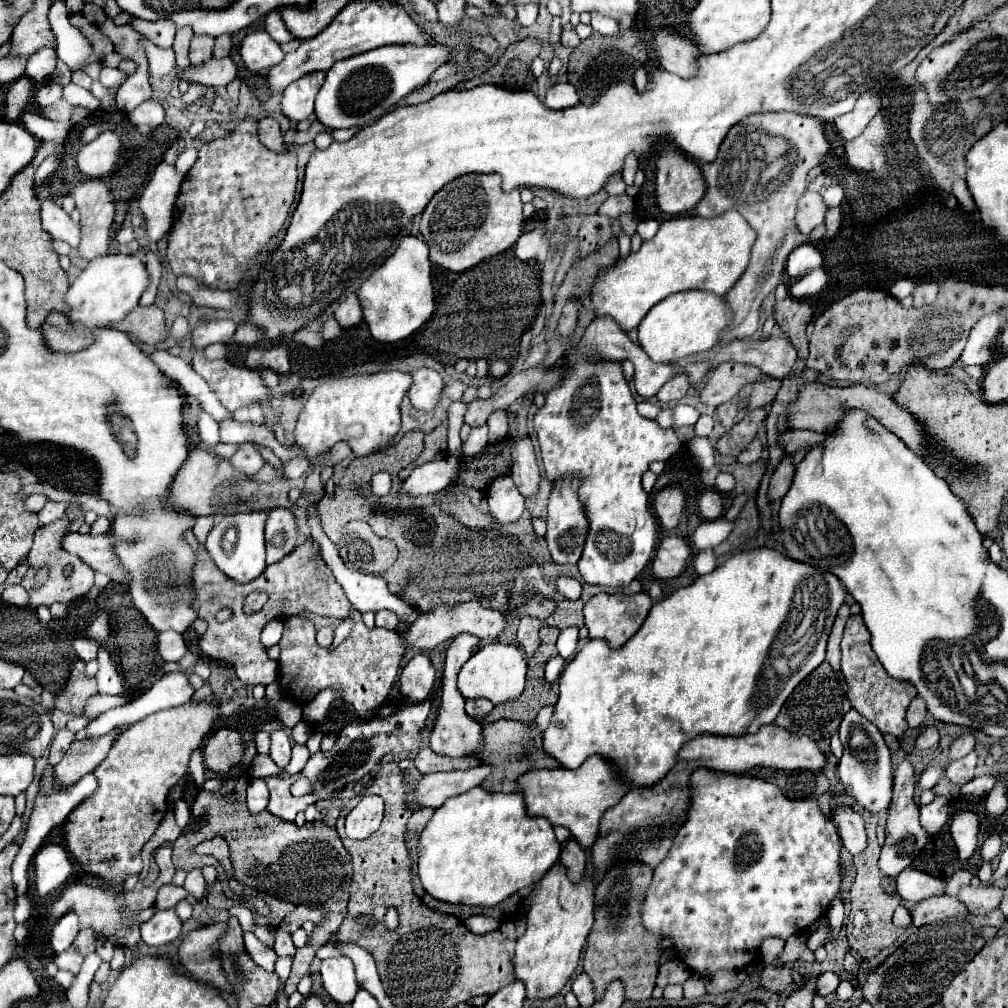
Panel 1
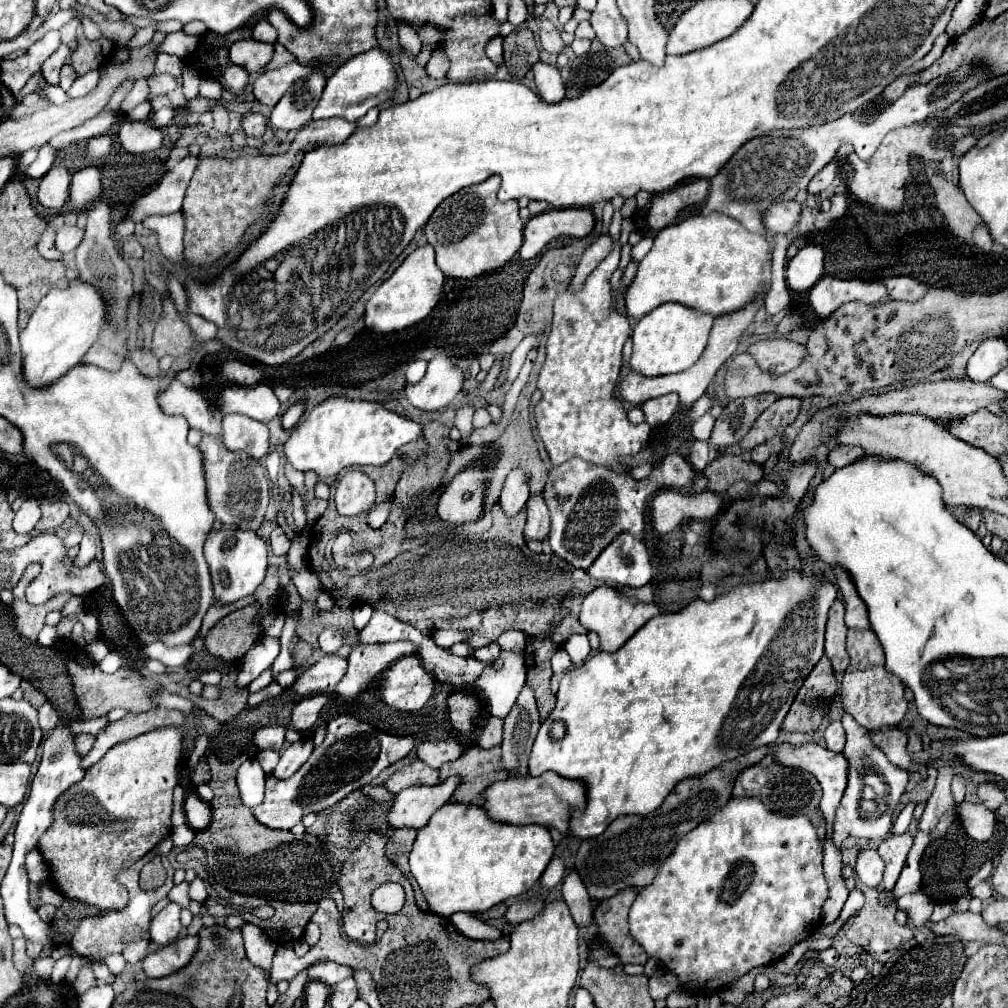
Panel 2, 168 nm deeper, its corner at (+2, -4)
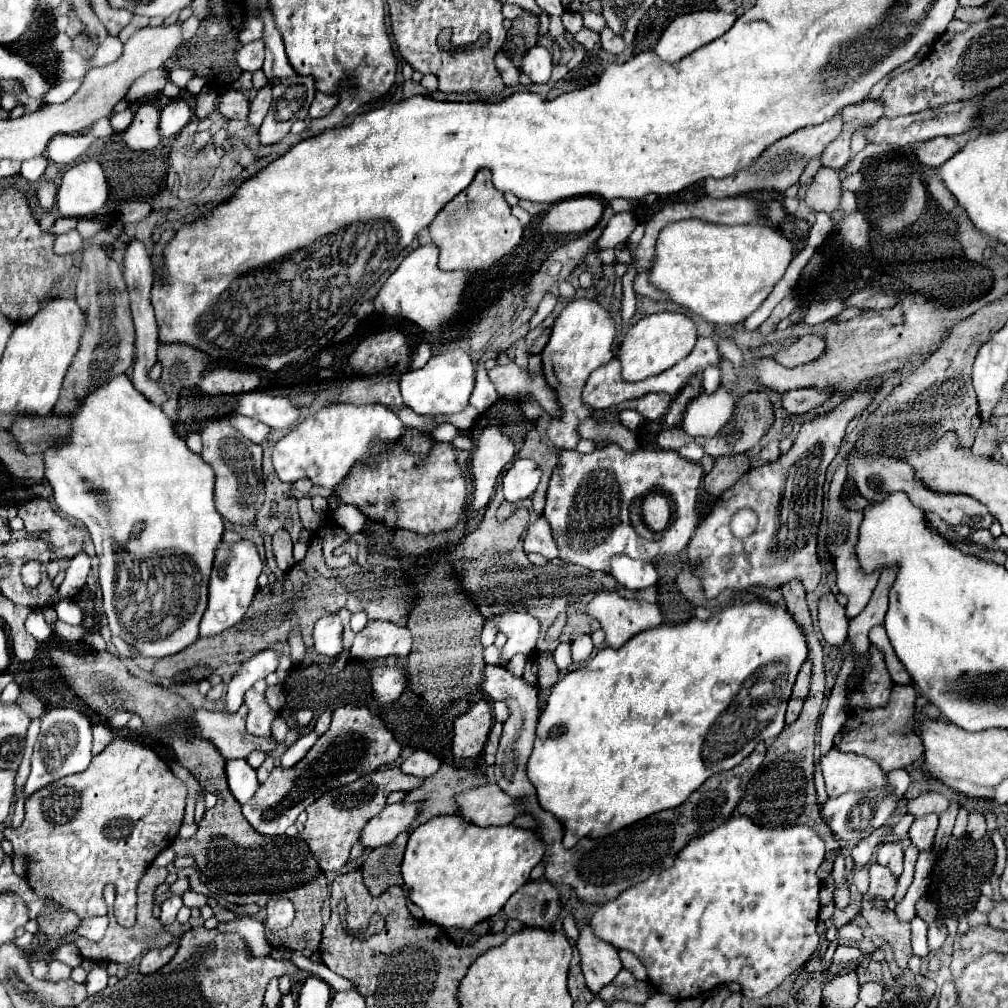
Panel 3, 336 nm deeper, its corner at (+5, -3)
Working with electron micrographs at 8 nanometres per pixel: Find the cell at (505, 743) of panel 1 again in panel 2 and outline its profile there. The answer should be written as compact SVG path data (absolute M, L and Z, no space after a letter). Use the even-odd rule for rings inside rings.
M472 745L456 761L450 761L440 769L442 779L446 779L448 775L464 777L462 785L456 789L456 793L452 795L450 801L484 805L486 787L490 787L492 783L496 783L500 779L508 779L512 773L502 767L500 745L494 745L490 749Z

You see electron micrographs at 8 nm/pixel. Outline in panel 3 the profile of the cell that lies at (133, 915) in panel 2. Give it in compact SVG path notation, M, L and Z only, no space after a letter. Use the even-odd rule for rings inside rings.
M149 866L149 870L143 874L141 882L139 882L139 916L137 916L137 922L133 928L121 928L115 920L113 920L114 913L114 898L115 888L113 885L108 884L104 887L104 899L108 908L107 916L109 918L109 928L105 932L105 936L99 940L99 942L91 942L87 938L79 938L77 940L77 946L79 946L79 952L83 958L87 960L111 960L111 962L125 962L125 964L131 964L135 958L139 958L141 954L145 954L147 950L153 950L153 948L165 948L169 944L175 942L175 936L171 932L167 932L159 920L153 918L153 892L155 888L165 882L165 876L167 876L167 870L165 868L155 868L155 866Z

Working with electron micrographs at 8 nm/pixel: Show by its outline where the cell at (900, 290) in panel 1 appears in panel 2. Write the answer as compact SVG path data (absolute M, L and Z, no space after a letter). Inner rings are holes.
M824 275L812 289L810 289L810 305L820 317L828 317L836 307L848 301L888 301L888 291L882 283L864 283L858 279L844 281L836 277Z

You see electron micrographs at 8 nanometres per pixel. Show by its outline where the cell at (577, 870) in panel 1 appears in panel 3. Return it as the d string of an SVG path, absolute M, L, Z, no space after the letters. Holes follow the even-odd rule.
M589 924L581 928L579 940L577 940L577 950L581 956L581 968L585 982L591 992L599 992L601 986L611 984L611 980L619 974L621 970L621 960L619 954L613 946L607 942L601 942Z

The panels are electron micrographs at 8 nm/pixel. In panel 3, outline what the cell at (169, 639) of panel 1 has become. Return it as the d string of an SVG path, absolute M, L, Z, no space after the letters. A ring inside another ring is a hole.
M241 540L237 544L221 542L215 554L213 574L209 580L209 604L201 620L201 638L221 634L223 630L235 626L243 618L257 592L257 578L261 574L261 568L263 562L251 540Z

